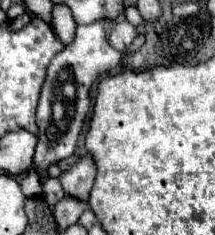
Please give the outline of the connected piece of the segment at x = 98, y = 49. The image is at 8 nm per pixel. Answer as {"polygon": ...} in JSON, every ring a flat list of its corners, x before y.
{"polygon":[[97,19,89,25,77,25,77,35,73,43,65,45,51,61,47,69,47,77,41,89,39,105,37,105,37,147,33,155,33,169,39,175,39,181,45,183,49,179,47,169,61,159,69,157,75,151,77,137,83,127,83,119,89,111,89,89,99,73,113,69,121,61,123,53,113,49,105,35,105,19]]}

